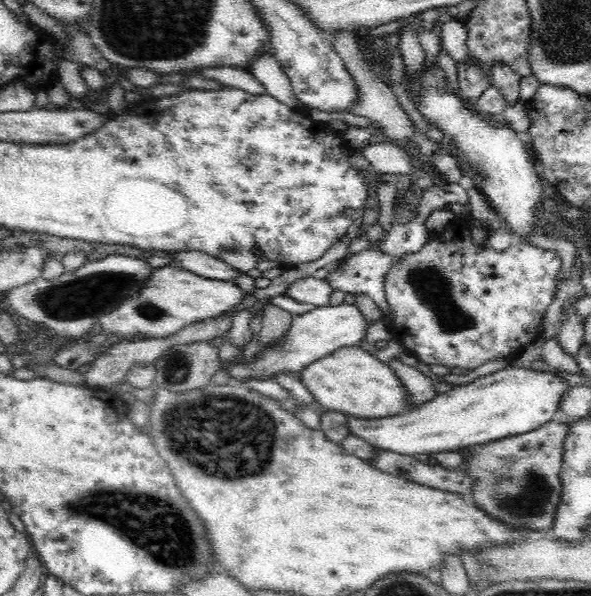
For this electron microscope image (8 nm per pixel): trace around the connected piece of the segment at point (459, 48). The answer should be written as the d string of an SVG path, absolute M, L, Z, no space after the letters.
M454 19L439 26L441 29L440 51L446 51L455 62L465 63L469 69L475 68L476 63L469 57L467 48L467 29L464 20Z

